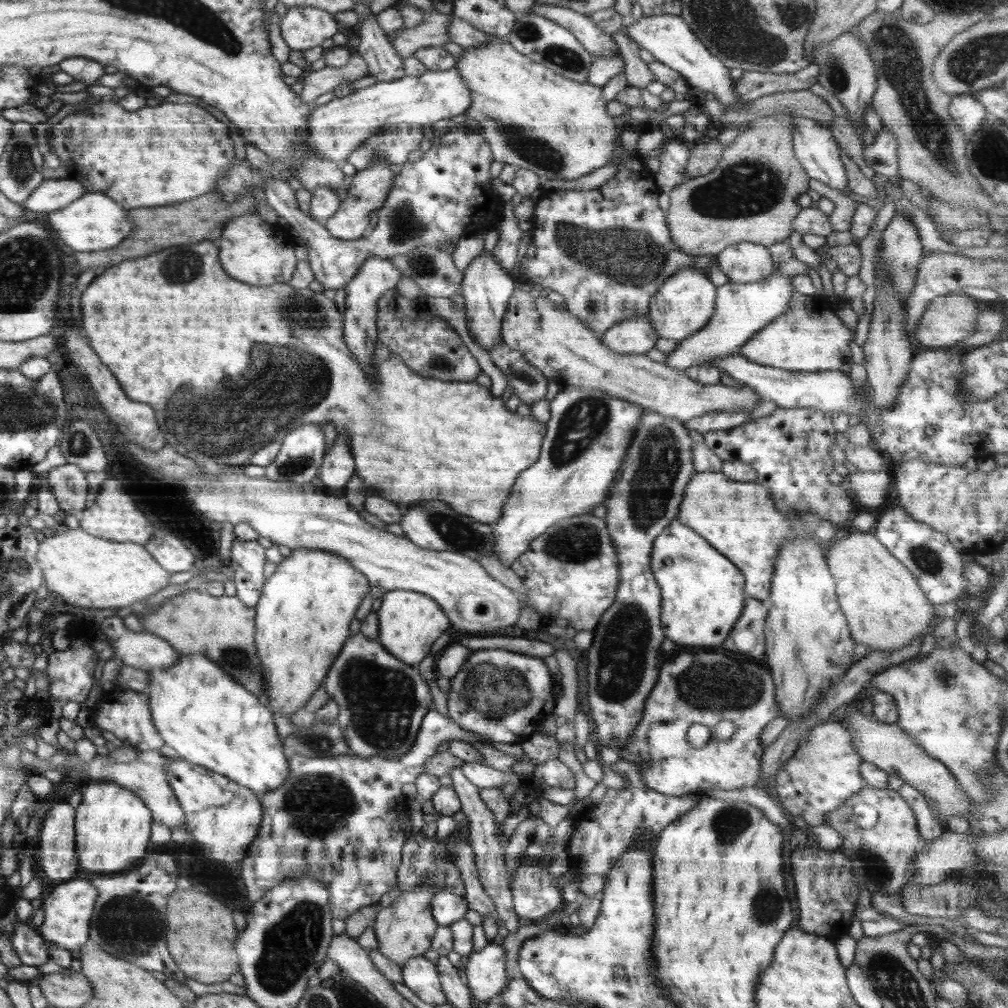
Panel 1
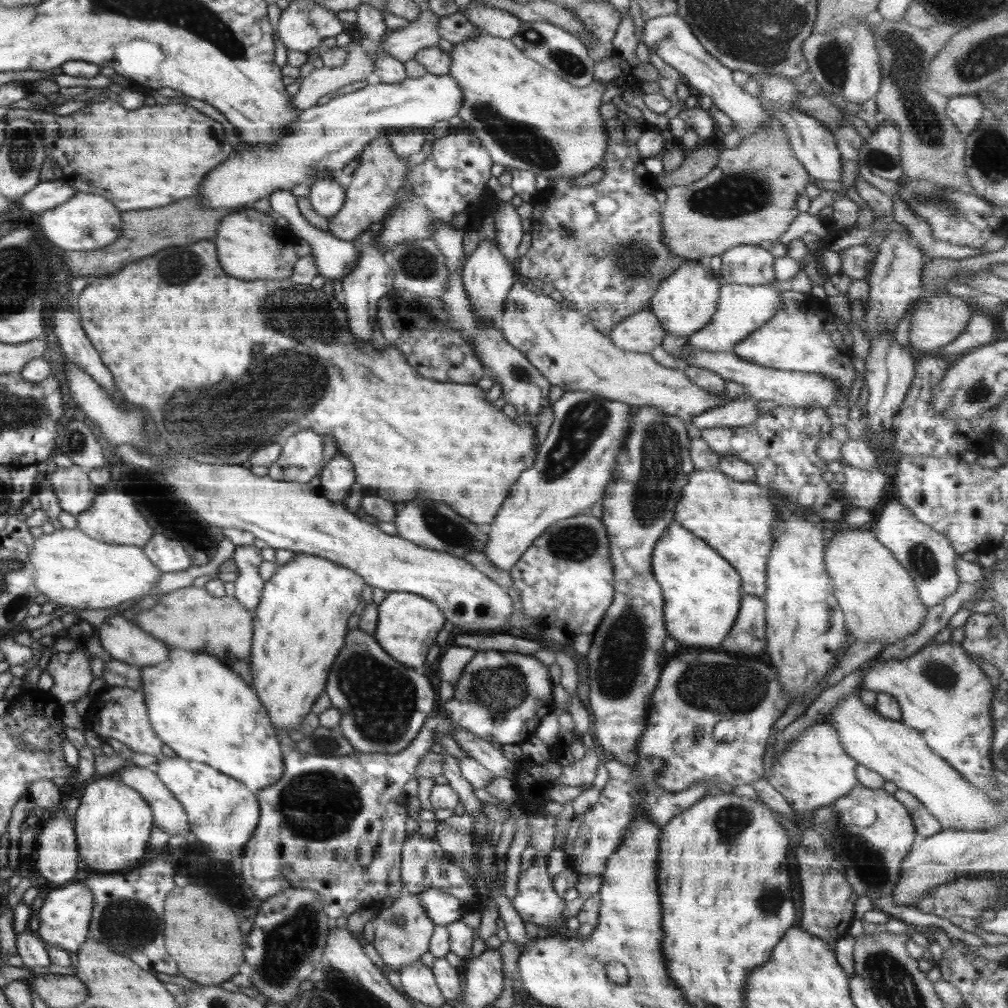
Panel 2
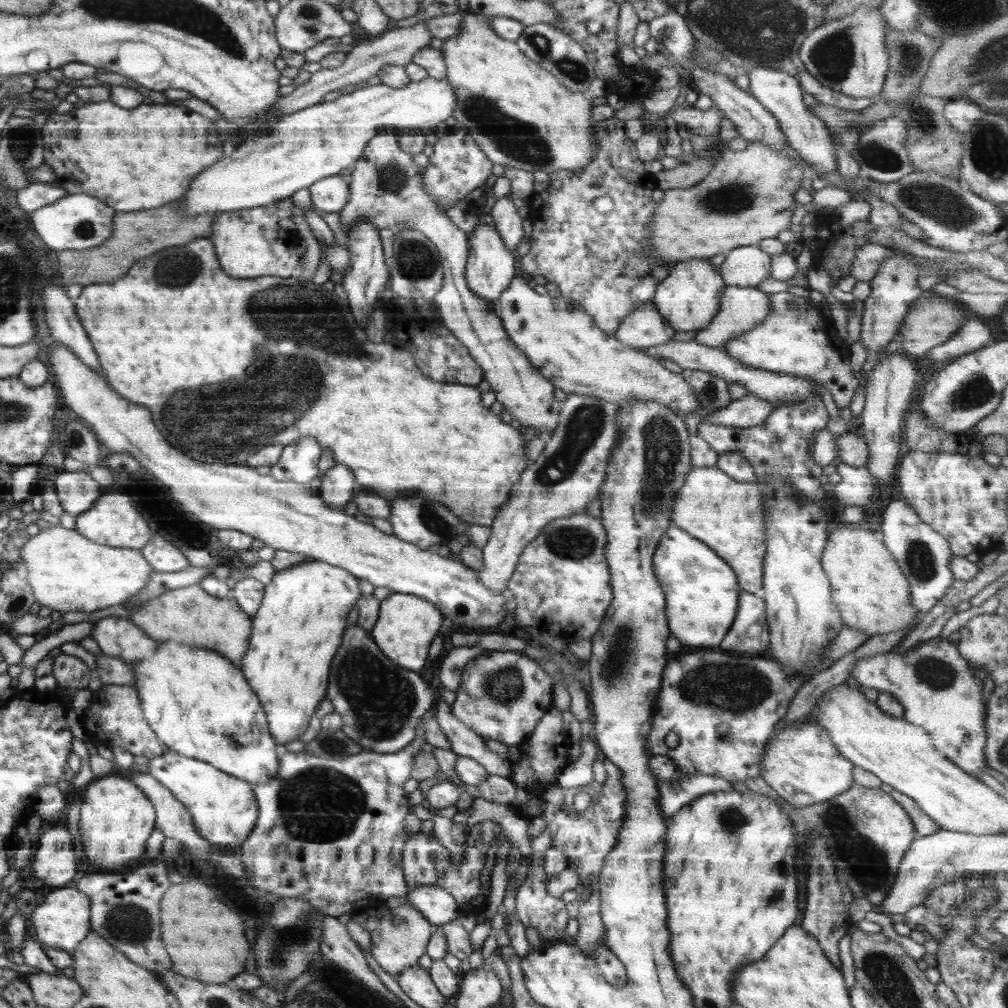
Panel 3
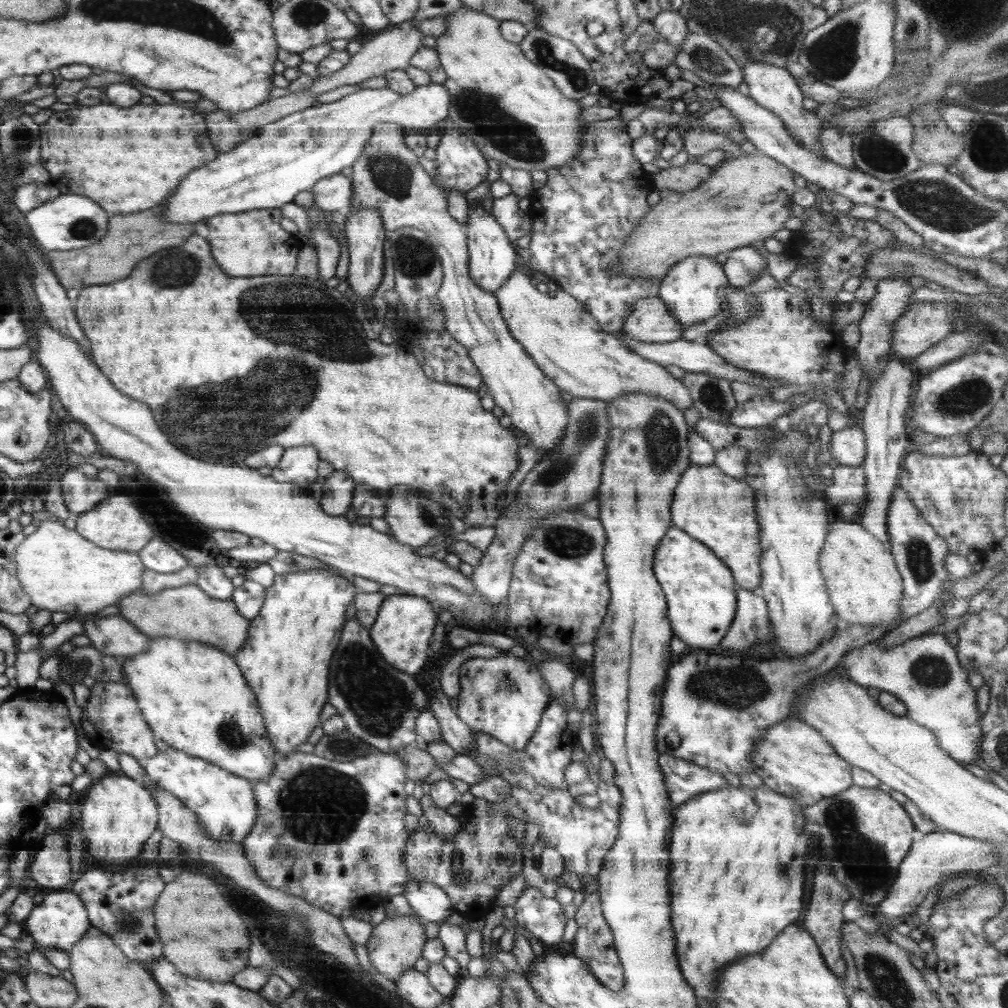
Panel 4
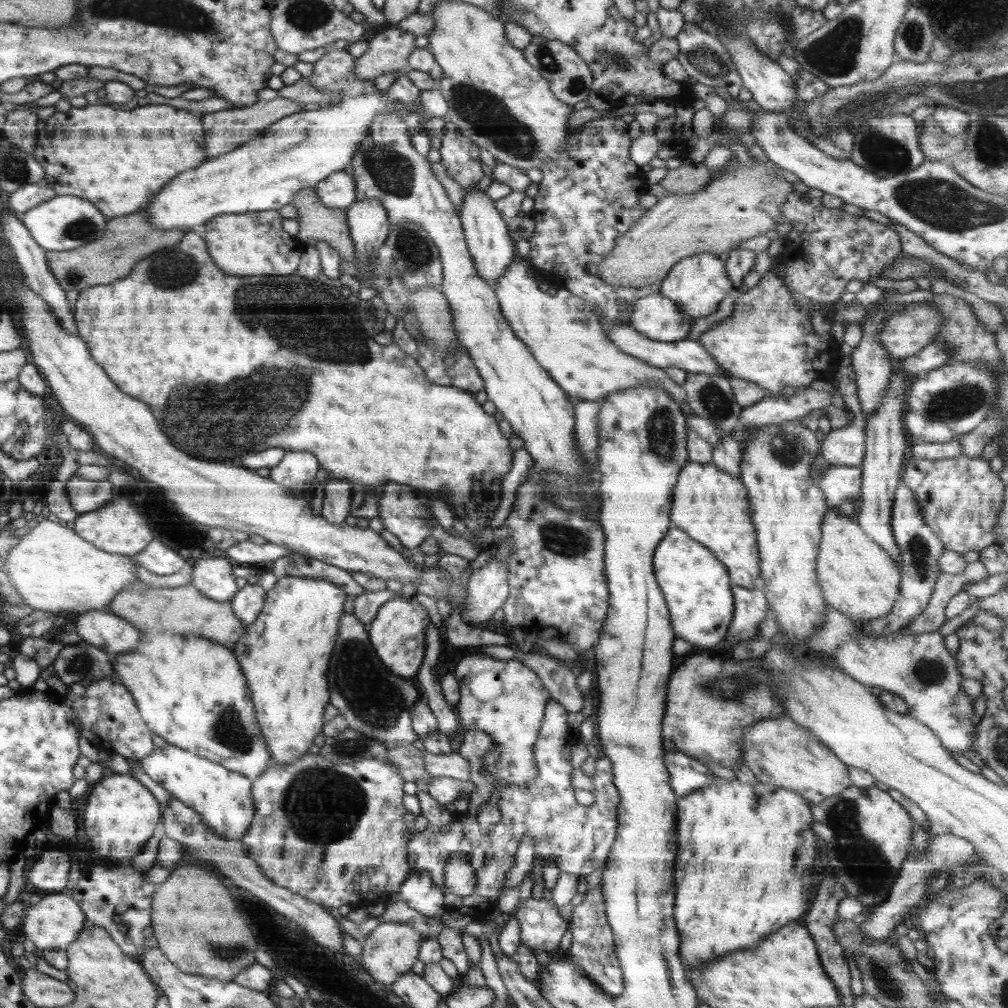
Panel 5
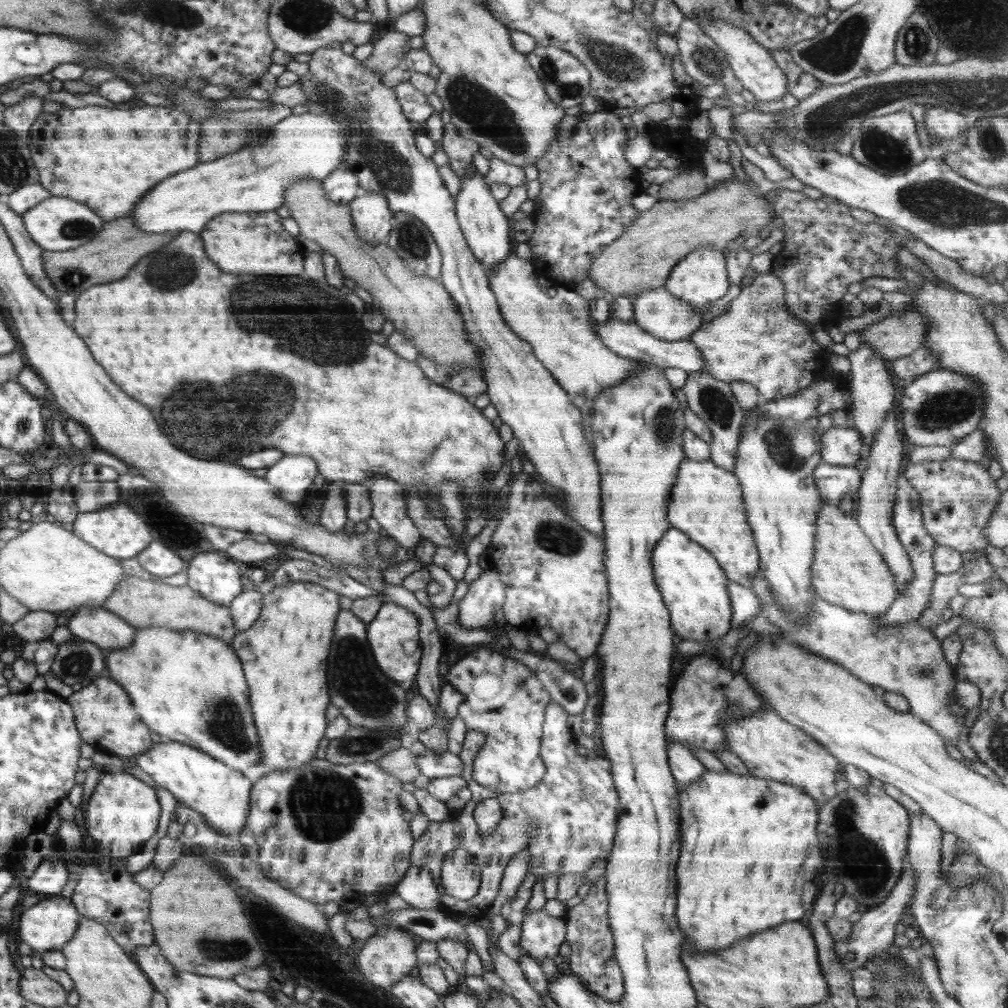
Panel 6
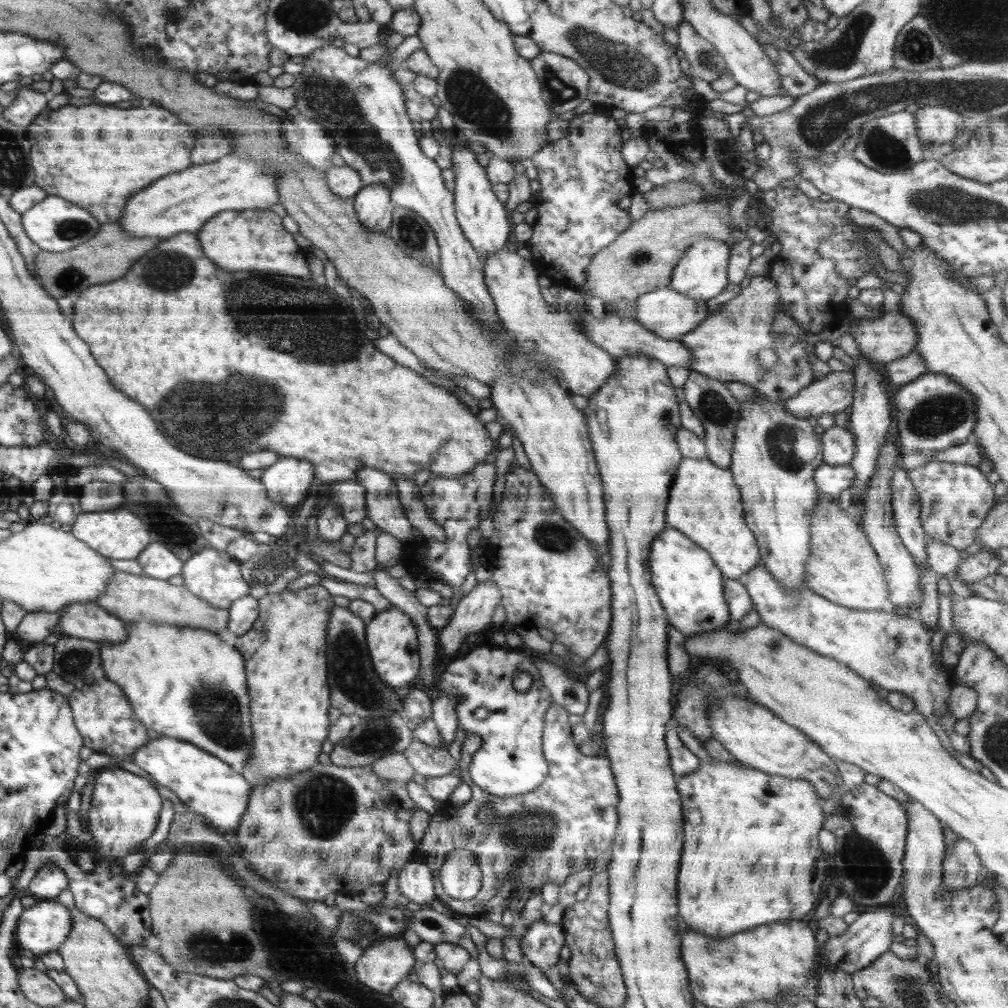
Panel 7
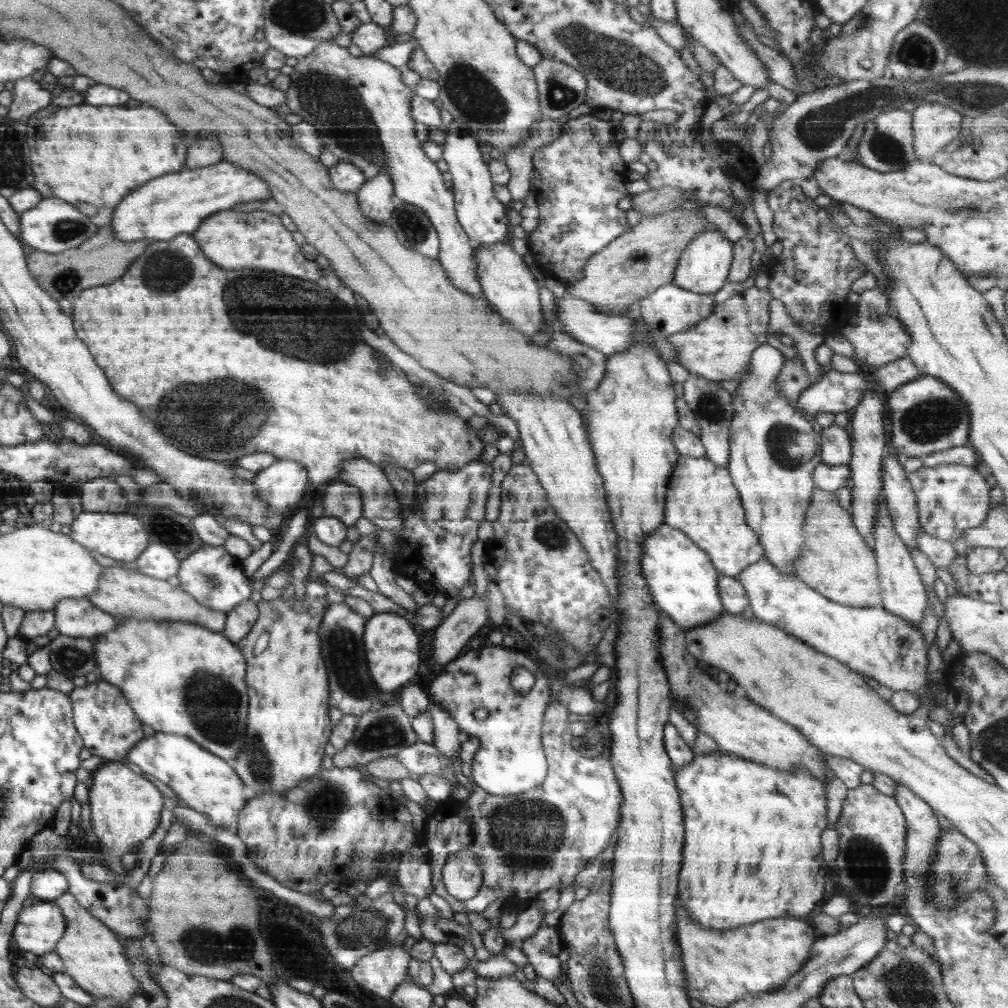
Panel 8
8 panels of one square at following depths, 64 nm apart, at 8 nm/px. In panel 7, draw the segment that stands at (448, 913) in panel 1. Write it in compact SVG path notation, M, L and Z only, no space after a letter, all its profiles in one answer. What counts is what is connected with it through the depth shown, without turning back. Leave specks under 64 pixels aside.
M416 852L399 871L398 881L400 892L412 902L431 906L433 899L439 895L434 890L429 866L416 859Z

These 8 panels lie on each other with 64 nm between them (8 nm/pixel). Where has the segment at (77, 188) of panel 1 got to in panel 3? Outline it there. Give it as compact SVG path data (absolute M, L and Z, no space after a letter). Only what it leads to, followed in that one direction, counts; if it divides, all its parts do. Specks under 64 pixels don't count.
M28 183L17 192L18 206L26 212L34 212L38 208L56 203L66 195L68 192L56 183Z

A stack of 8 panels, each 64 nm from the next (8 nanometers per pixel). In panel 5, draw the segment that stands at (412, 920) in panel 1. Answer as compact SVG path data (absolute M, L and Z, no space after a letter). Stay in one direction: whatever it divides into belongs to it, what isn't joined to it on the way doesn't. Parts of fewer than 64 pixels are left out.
M382 922L362 942L362 965L368 970L368 974L382 984L394 984L402 974L408 973L412 965L418 960L422 936L398 922Z

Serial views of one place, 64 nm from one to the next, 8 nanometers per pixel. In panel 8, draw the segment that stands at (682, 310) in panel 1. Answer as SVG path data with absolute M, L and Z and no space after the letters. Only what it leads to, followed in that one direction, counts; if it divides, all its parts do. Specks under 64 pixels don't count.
M706 229L696 235L682 251L677 262L673 284L679 288L696 292L697 294L715 294L727 282L728 274L733 262L733 243L724 237L720 229Z

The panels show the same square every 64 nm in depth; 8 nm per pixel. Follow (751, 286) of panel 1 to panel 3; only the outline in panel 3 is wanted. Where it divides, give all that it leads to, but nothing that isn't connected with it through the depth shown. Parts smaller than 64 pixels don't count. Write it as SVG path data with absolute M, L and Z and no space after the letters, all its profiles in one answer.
M727 286L717 316L698 332L694 341L712 348L722 348L728 339L762 323L768 313L769 294L754 287Z

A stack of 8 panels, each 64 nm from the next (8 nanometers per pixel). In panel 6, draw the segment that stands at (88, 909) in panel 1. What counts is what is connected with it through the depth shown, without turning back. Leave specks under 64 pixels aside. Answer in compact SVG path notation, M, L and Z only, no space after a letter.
M61 895L41 897L37 904L22 909L18 920L18 932L20 932L21 941L26 942L32 951L61 950L78 932L82 918L70 898L64 898Z

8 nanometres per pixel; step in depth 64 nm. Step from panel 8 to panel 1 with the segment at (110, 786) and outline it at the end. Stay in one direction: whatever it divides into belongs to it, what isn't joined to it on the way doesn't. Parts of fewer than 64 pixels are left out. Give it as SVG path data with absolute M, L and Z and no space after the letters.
M89 782L76 811L76 838L82 872L92 870L92 874L118 875L134 870L136 862L144 862L149 857L148 840L153 818L147 804L135 791L114 782Z

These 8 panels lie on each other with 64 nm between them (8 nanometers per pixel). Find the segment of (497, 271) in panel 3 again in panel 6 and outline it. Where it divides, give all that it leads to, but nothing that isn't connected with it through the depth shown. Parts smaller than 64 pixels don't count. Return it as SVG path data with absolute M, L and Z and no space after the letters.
M474 171L470 175L466 175L460 183L460 191L455 200L456 216L459 226L462 229L464 238L468 243L468 247L472 249L472 253L476 259L491 270L493 266L497 266L506 259L510 250L510 223L506 215L500 210L498 201L492 197L489 186L484 183L484 177L479 171Z

